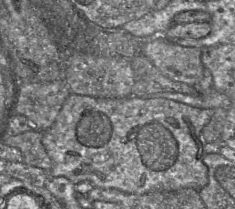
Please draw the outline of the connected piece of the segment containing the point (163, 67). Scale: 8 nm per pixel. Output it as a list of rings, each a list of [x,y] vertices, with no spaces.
[[[158,35],[142,46],[142,54],[172,81],[194,86],[202,79],[204,66],[199,48],[183,47]]]

